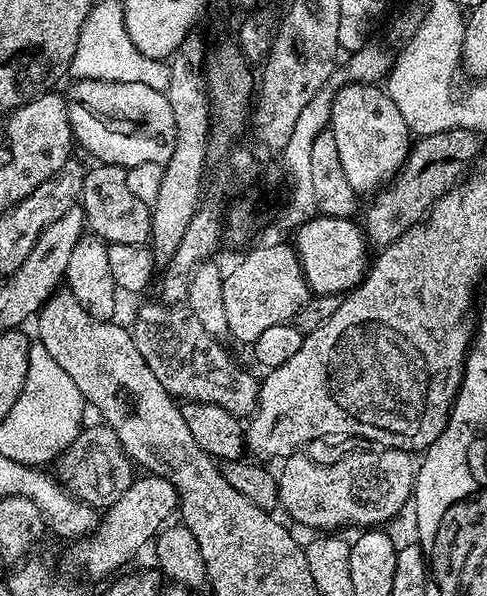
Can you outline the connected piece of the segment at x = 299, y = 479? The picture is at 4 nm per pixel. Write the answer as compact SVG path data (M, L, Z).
M381 448L380 450L373 450L377 452L353 452L350 456L345 456L342 460L337 460L334 464L316 464L309 456L301 456L305 454L294 454L284 457L281 472L276 473L277 485L279 486L279 504L285 512L297 524L302 524L305 528L317 528L313 530L341 530L344 524L365 524L361 526L381 526L384 520L389 520L392 516L397 516L401 512L401 507L410 503L413 495L413 486L415 483L415 460L410 453L399 450L398 448Z

